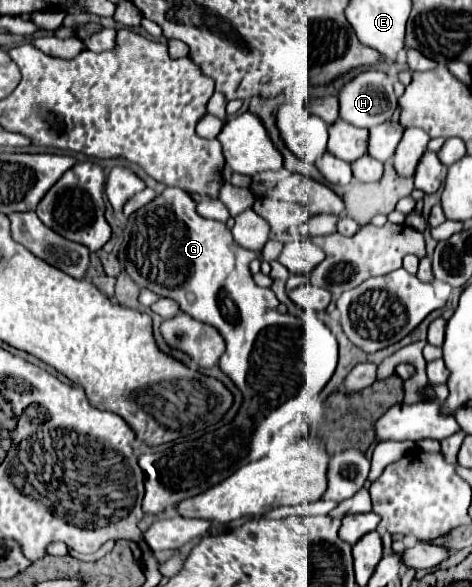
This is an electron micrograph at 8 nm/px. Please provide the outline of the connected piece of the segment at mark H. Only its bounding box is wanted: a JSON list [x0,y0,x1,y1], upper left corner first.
[338,70,398,130]

